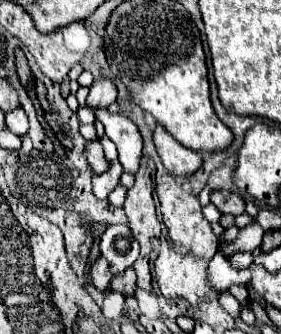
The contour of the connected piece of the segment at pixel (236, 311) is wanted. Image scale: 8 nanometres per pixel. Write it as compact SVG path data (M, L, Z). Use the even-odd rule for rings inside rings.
M222 292L222 294L218 296L218 304L220 304L228 314L232 314L234 318L240 316L240 304L238 304L238 300L236 300L230 292Z

